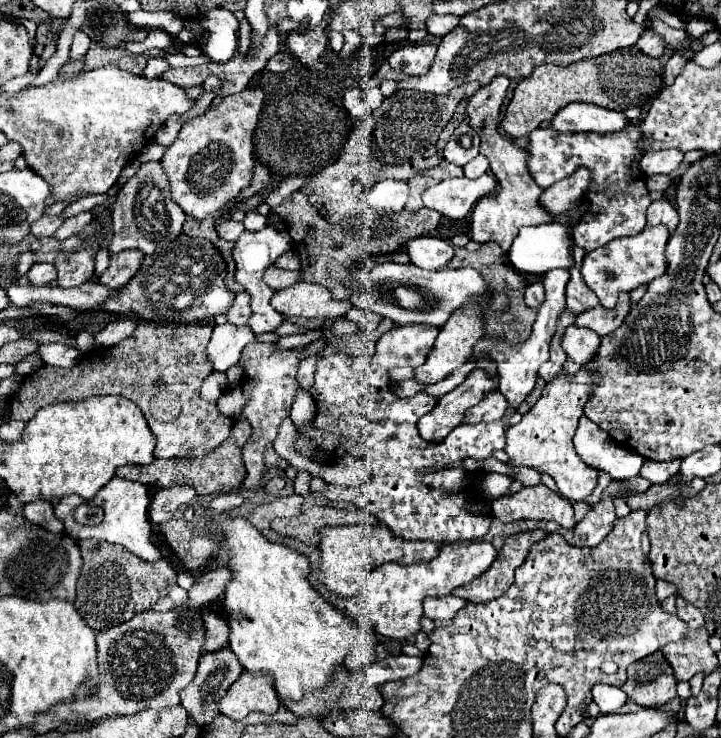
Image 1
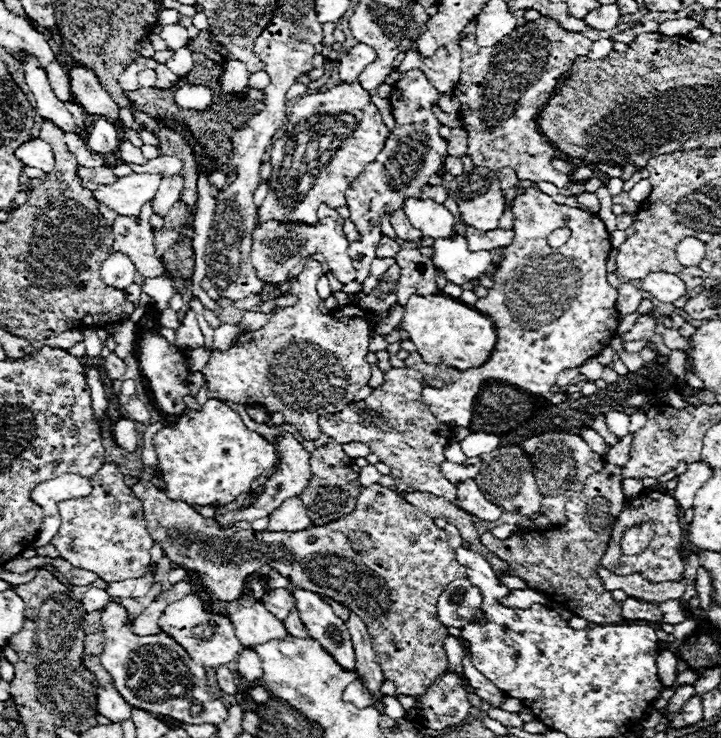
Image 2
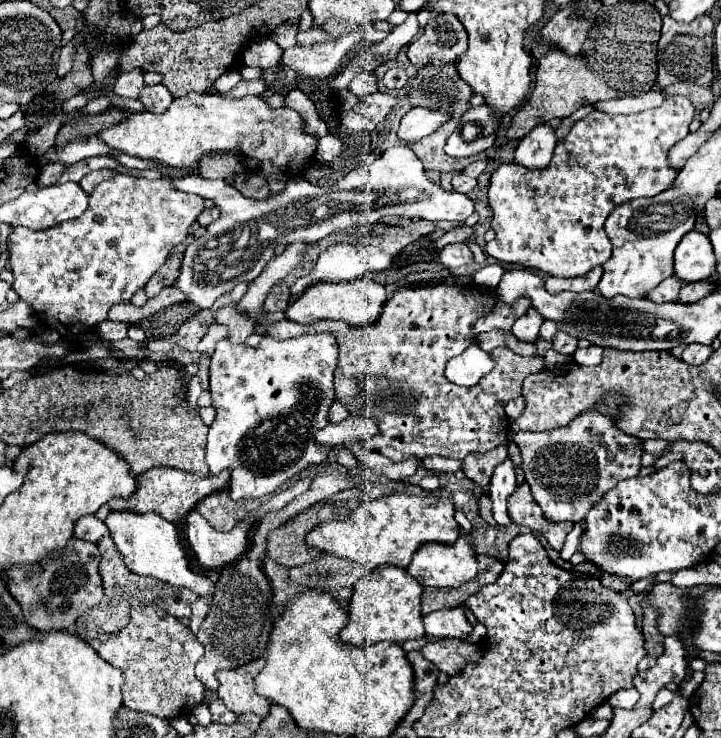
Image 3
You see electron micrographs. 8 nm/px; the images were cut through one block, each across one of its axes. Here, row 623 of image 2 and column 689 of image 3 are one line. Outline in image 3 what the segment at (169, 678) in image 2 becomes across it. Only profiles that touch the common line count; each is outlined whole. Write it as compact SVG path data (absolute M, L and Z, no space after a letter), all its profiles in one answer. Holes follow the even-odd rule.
M670 96L660 108L630 116L592 112L574 122L570 134L556 144L548 168L528 170L516 162L500 164L492 174L488 188L488 202L492 208L490 226L496 232L496 238L486 244L486 254L504 264L536 268L558 278L584 276L594 266L602 266L612 256L612 244L604 232L604 220L616 206L626 204L628 200L656 196L670 188L678 172L668 164L668 150L688 136L694 112L696 108L684 96Z

